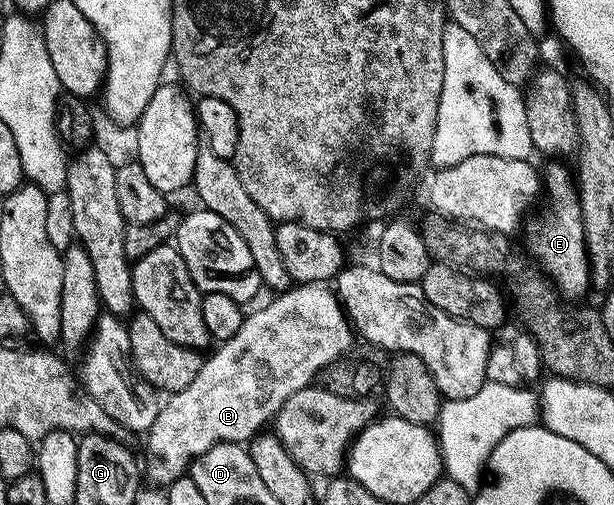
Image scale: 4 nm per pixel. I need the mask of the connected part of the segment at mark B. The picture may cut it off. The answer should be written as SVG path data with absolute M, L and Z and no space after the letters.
M326 283L295 284L270 298L264 308L244 315L241 330L204 359L197 378L185 390L166 397L157 422L145 436L148 450L155 455L145 464L146 479L166 486L184 475L191 462L214 444L250 441L274 421L297 390L312 387L320 370L352 348L351 322Z

